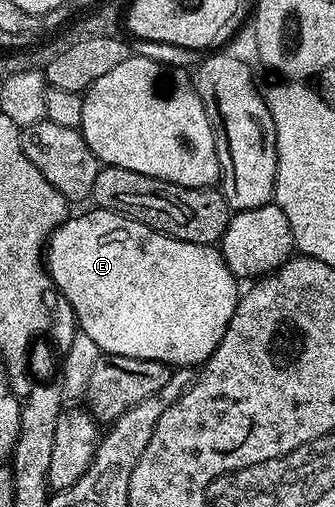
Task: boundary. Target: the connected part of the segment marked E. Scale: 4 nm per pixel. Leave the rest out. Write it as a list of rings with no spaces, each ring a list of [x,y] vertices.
[[[91,210],[84,216],[84,220],[65,219],[59,228],[52,231],[50,243],[46,248],[46,267],[55,291],[60,291],[68,299],[72,312],[76,315],[79,331],[85,332],[97,343],[101,353],[110,356],[133,356],[143,360],[162,362],[169,366],[200,366],[212,354],[213,348],[218,346],[220,334],[226,330],[228,317],[234,314],[238,299],[238,281],[231,275],[219,251],[210,244],[186,244],[175,240],[173,236],[157,234],[153,228],[145,228],[136,220],[129,220],[117,212]]]

